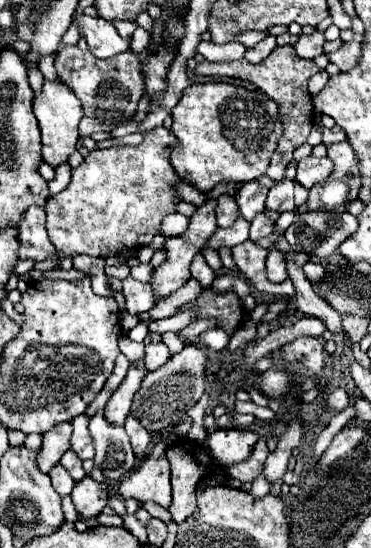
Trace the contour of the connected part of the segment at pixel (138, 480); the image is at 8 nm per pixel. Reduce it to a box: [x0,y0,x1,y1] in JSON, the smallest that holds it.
[120,442,172,508]

